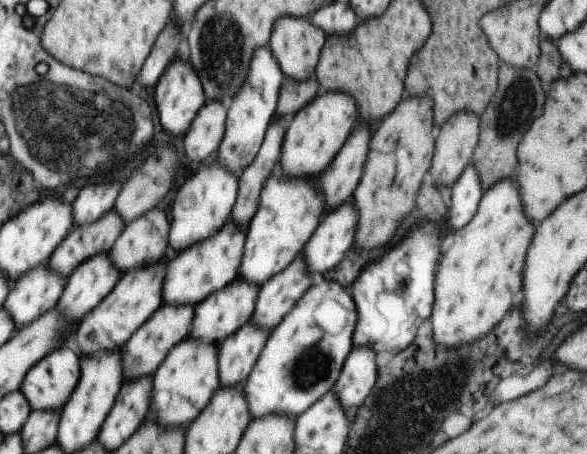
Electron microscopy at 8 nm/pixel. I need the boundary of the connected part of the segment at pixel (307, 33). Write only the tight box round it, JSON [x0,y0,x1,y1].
[269,17,326,81]

